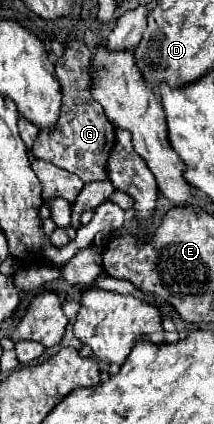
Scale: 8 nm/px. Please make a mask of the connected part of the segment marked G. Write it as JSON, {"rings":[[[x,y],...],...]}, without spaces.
{"rings":[[[65,42],[65,56],[55,64],[57,80],[63,90],[63,108],[57,128],[41,130],[37,144],[33,144],[33,156],[47,160],[67,172],[77,174],[85,184],[95,180],[107,180],[103,164],[115,144],[115,128],[105,118],[103,108],[91,96],[91,50],[83,42]]]}

